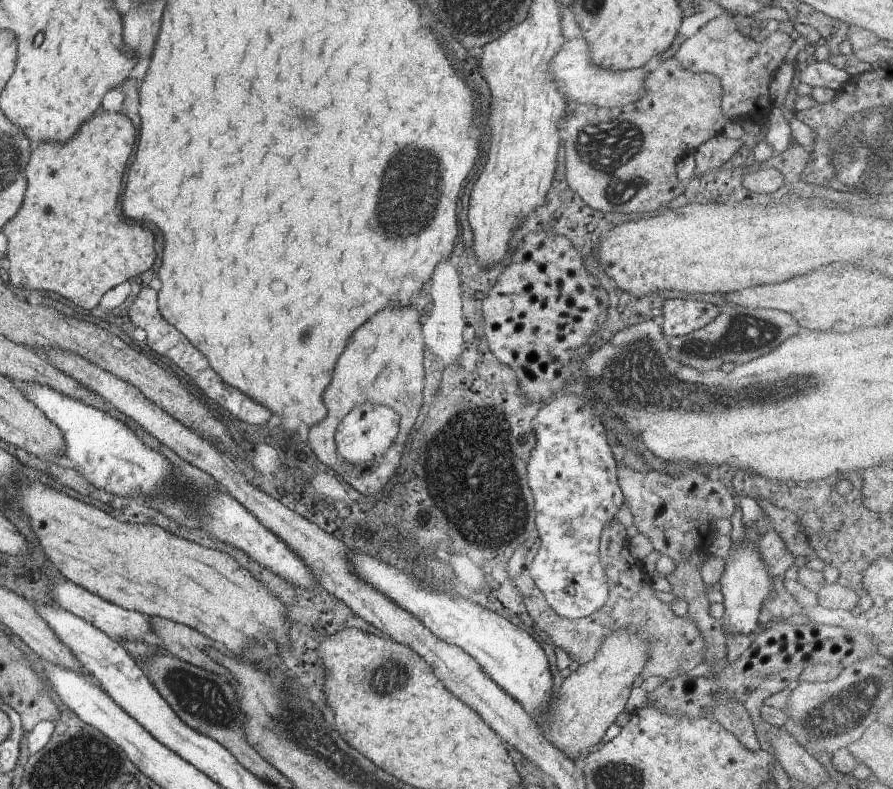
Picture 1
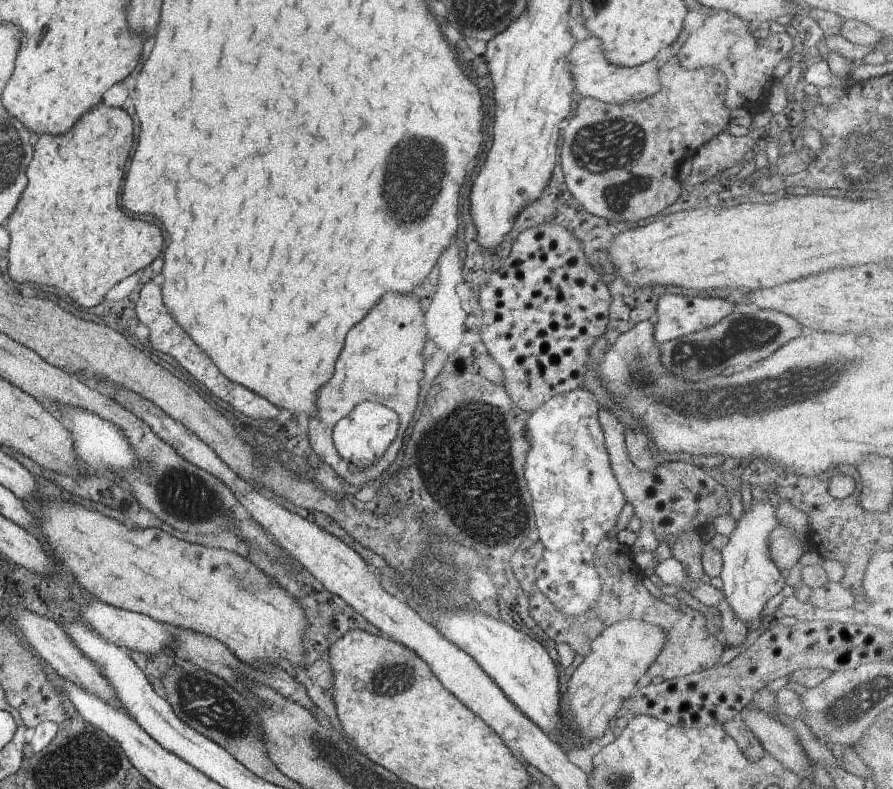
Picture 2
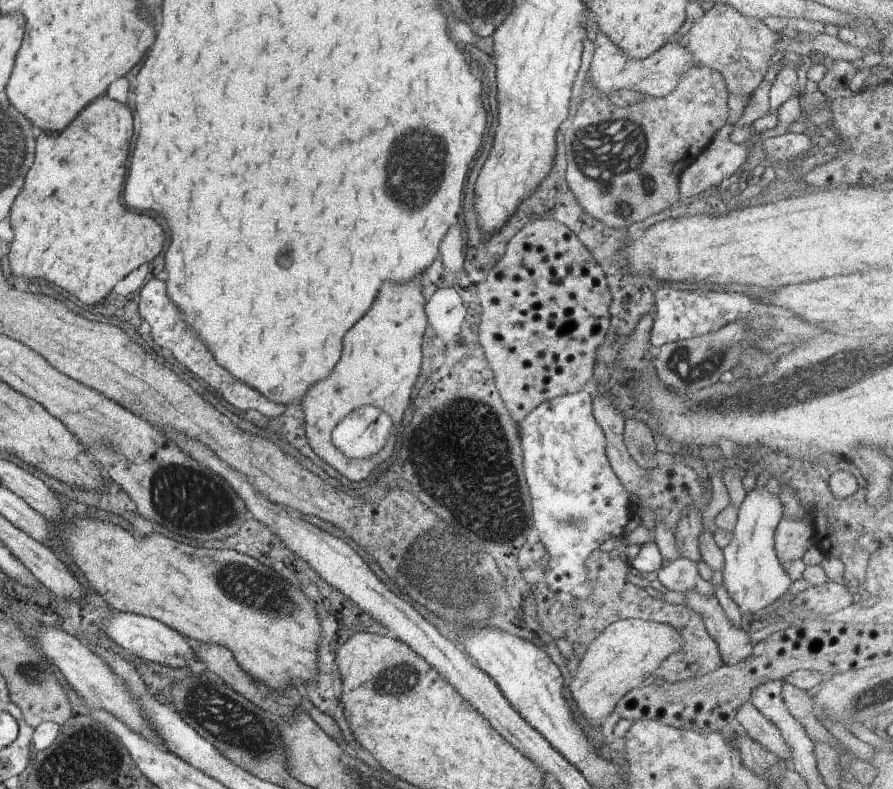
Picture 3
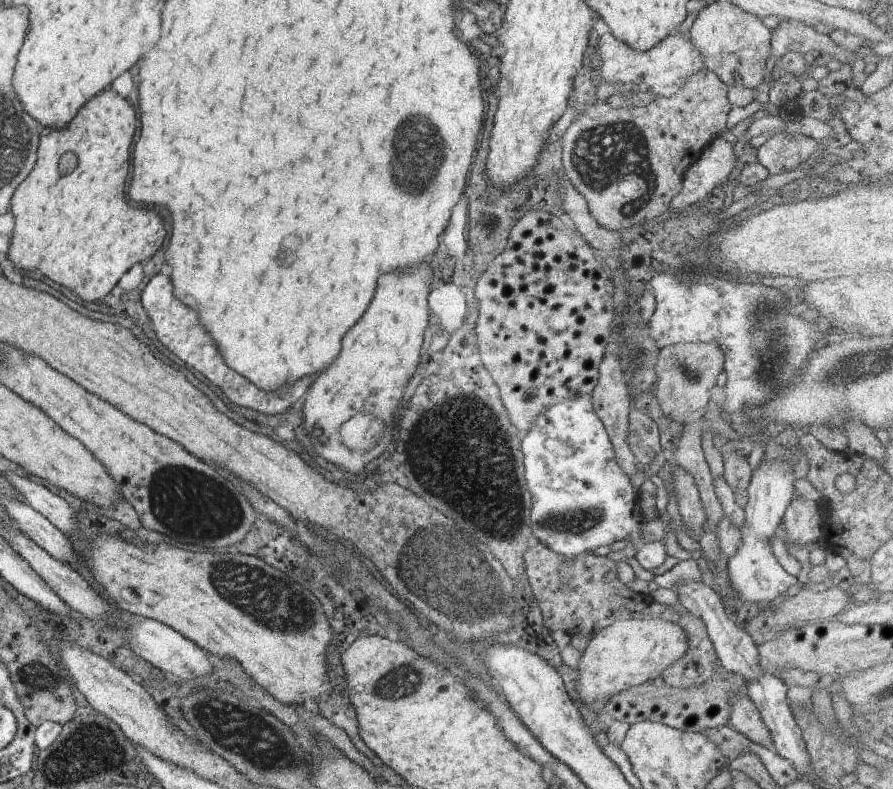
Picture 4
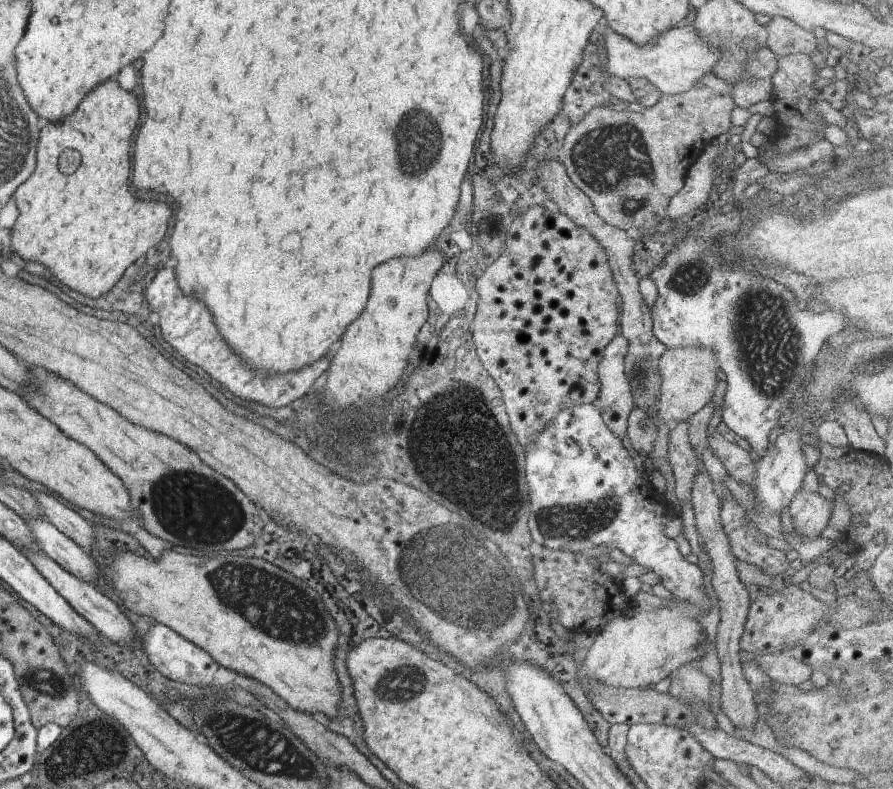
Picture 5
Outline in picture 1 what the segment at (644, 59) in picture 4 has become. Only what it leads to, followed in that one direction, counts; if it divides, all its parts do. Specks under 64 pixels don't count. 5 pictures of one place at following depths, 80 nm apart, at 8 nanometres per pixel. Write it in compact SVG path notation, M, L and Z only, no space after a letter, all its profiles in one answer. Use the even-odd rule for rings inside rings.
M584 38L566 39L562 48L550 60L550 76L554 78L558 90L573 105L584 104L602 106L602 108L619 108L639 100L645 94L644 68L624 72L610 72L600 66L594 66L589 59L588 44Z

